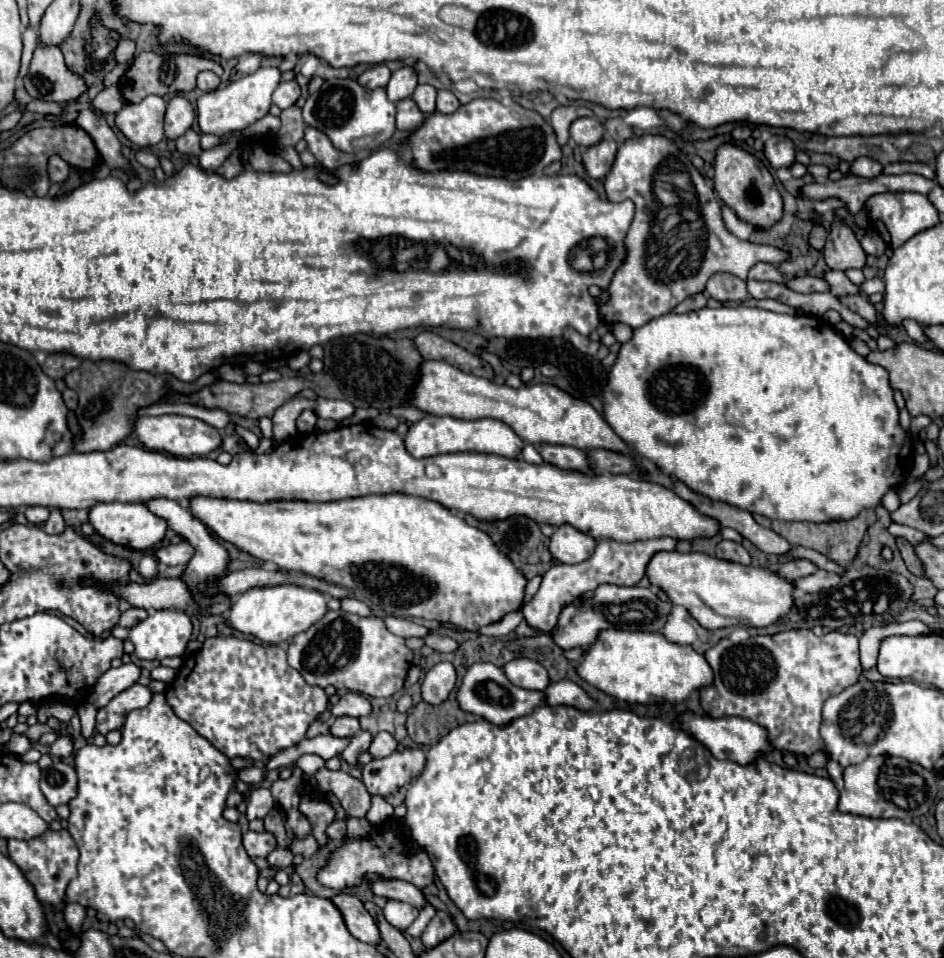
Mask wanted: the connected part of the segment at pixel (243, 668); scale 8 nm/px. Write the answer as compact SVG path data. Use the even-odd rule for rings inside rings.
M234 635L206 639L202 643L202 649L192 653L178 669L174 681L166 691L166 701L180 719L190 723L226 757L244 757L264 763L278 751L298 745L304 739L308 725L328 707L324 689L308 685L304 677L288 665L286 651L282 647L266 645L264 649L260 643ZM252 657L256 659L256 665L248 663L248 659Z

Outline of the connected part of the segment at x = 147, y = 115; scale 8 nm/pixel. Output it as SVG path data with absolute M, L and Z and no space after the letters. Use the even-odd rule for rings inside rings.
M148 95L140 103L128 103L116 115L118 129L138 147L152 147L166 139L164 135L166 101L158 95Z

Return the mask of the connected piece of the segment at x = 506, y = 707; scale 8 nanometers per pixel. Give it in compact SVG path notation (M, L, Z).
M492 663L470 665L464 679L462 679L462 685L458 687L456 699L458 699L458 707L462 711L478 715L478 717L482 717L488 723L498 725L498 727L510 725L512 719L524 717L524 715L532 713L534 707L544 705L544 695L540 691L526 691L526 689L520 689L520 687L512 685L508 681L508 677L504 675L504 671L496 665L492 665Z

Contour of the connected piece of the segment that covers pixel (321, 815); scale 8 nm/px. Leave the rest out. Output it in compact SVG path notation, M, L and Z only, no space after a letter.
M302 795L302 805L300 805L300 811L312 821L312 827L314 827L314 837L318 839L320 845L324 845L328 841L326 837L326 827L336 819L334 815L334 809L320 797L312 797L312 795Z

